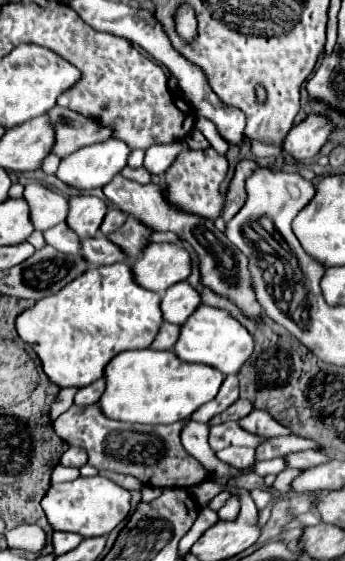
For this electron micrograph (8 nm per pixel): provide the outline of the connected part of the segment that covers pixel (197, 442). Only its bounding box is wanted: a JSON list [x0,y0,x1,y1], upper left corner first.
[180,420,241,478]

